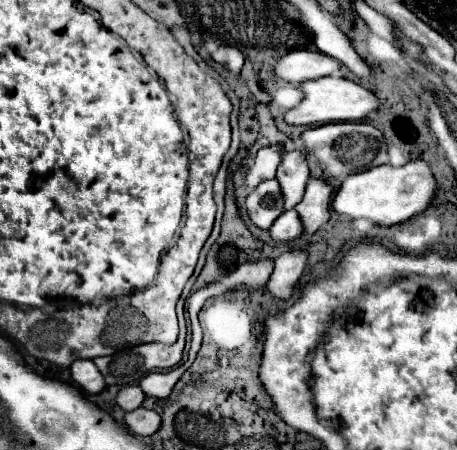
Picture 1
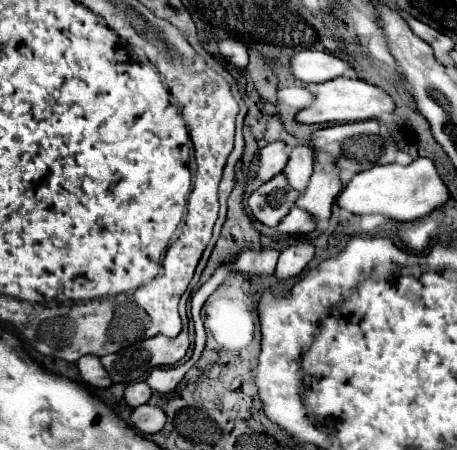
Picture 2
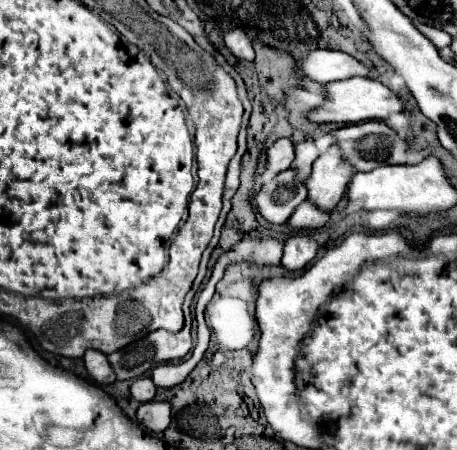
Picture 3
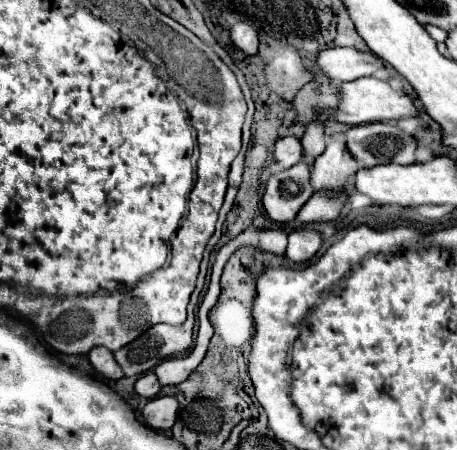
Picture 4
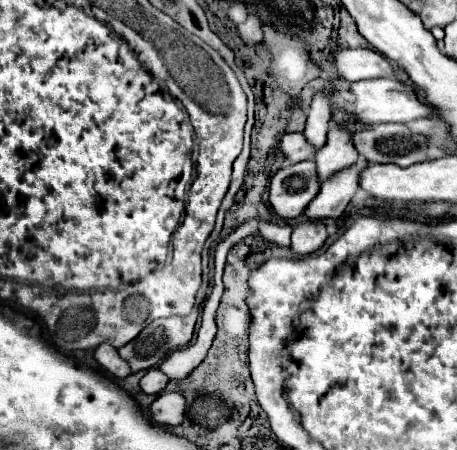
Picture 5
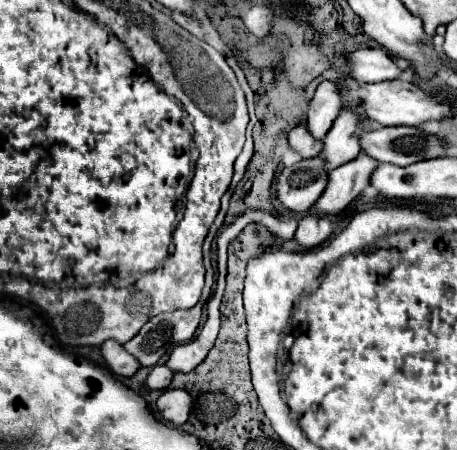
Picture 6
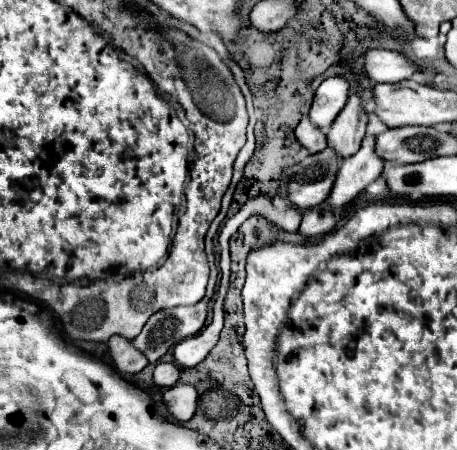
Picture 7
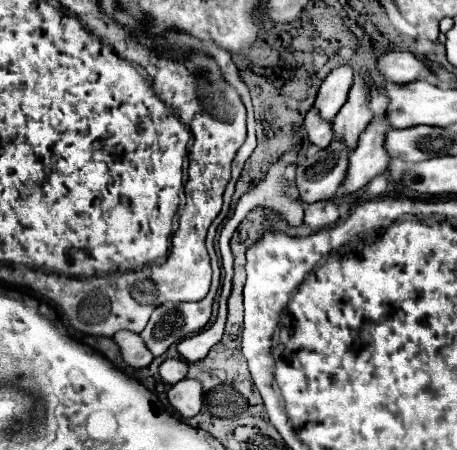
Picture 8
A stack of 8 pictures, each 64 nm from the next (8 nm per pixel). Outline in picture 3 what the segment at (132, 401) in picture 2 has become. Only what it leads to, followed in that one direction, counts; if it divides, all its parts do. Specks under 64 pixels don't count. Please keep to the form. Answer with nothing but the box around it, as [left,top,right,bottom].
[130,378,156,402]

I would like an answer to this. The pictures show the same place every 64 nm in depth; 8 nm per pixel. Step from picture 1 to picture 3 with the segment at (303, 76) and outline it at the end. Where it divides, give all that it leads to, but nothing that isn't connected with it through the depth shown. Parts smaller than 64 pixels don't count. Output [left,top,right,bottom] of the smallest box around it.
[300,50,370,84]

